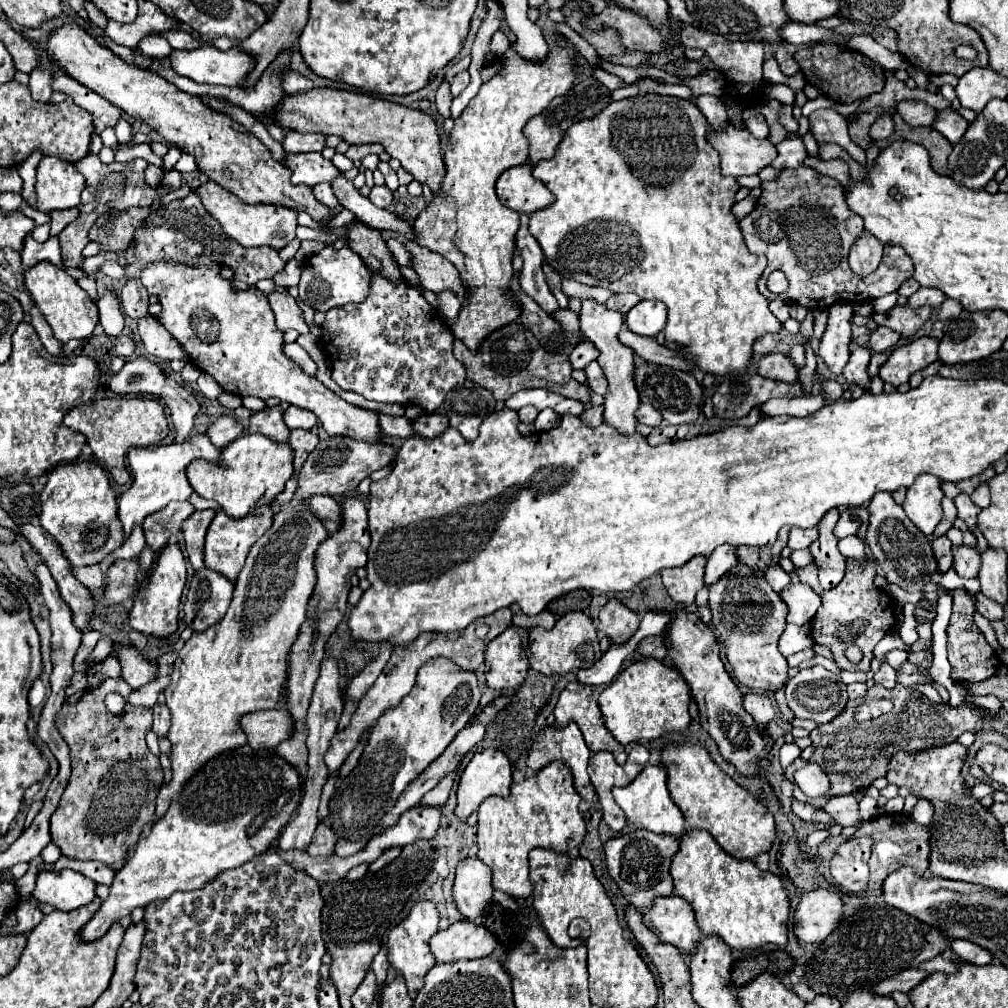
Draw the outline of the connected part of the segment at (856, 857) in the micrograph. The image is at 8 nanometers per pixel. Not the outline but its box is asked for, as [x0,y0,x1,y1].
[831,837,873,893]

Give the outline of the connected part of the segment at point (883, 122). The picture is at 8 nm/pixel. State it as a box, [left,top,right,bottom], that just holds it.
[869,115,893,141]

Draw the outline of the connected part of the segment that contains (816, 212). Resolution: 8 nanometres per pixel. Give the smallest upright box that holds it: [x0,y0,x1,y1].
[739,165,913,309]

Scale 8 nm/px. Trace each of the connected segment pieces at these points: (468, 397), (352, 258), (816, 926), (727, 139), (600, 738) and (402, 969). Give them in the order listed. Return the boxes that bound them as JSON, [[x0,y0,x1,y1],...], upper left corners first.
[[443,381,493,441],[299,245,371,311],[793,889,843,943],[709,125,777,175],[555,683,627,765],[387,901,439,997]]

